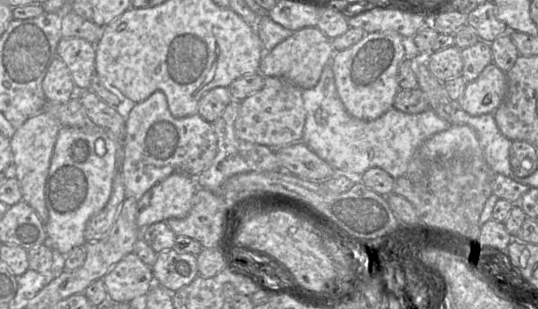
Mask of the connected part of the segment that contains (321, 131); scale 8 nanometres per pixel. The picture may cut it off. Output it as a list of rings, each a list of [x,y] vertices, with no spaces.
[[[331,60],[323,68],[317,84],[302,89],[302,99],[306,113],[302,142],[330,164],[337,174],[353,177],[360,177],[369,168],[381,168],[397,179],[407,170],[410,160],[426,139],[452,125],[430,108],[410,114],[391,107],[371,121],[351,116],[337,92]]]

